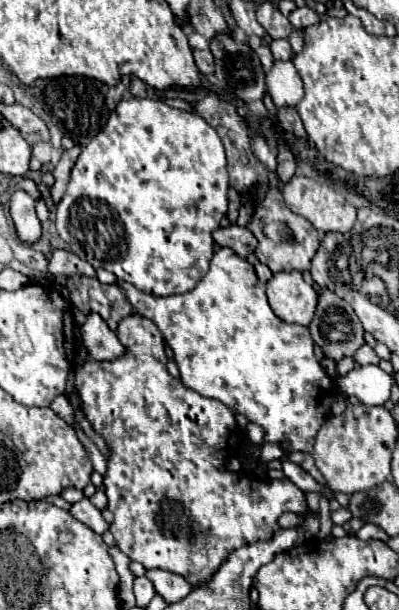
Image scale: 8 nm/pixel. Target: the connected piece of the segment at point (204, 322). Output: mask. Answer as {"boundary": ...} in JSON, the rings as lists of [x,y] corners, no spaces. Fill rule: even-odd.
{"boundary":[[[230,248],[214,252],[208,274],[198,286],[180,296],[150,296],[132,284],[122,284],[122,292],[130,300],[136,314],[152,320],[162,332],[168,346],[174,350],[174,360],[180,370],[180,382],[206,396],[220,400],[232,412],[246,416],[250,422],[264,428],[264,442],[280,444],[288,450],[312,452],[318,428],[332,416],[332,404],[322,404],[324,394],[334,388],[334,382],[314,356],[314,342],[310,330],[300,324],[280,320],[266,298],[264,284],[258,280],[254,266],[236,256]]]}

